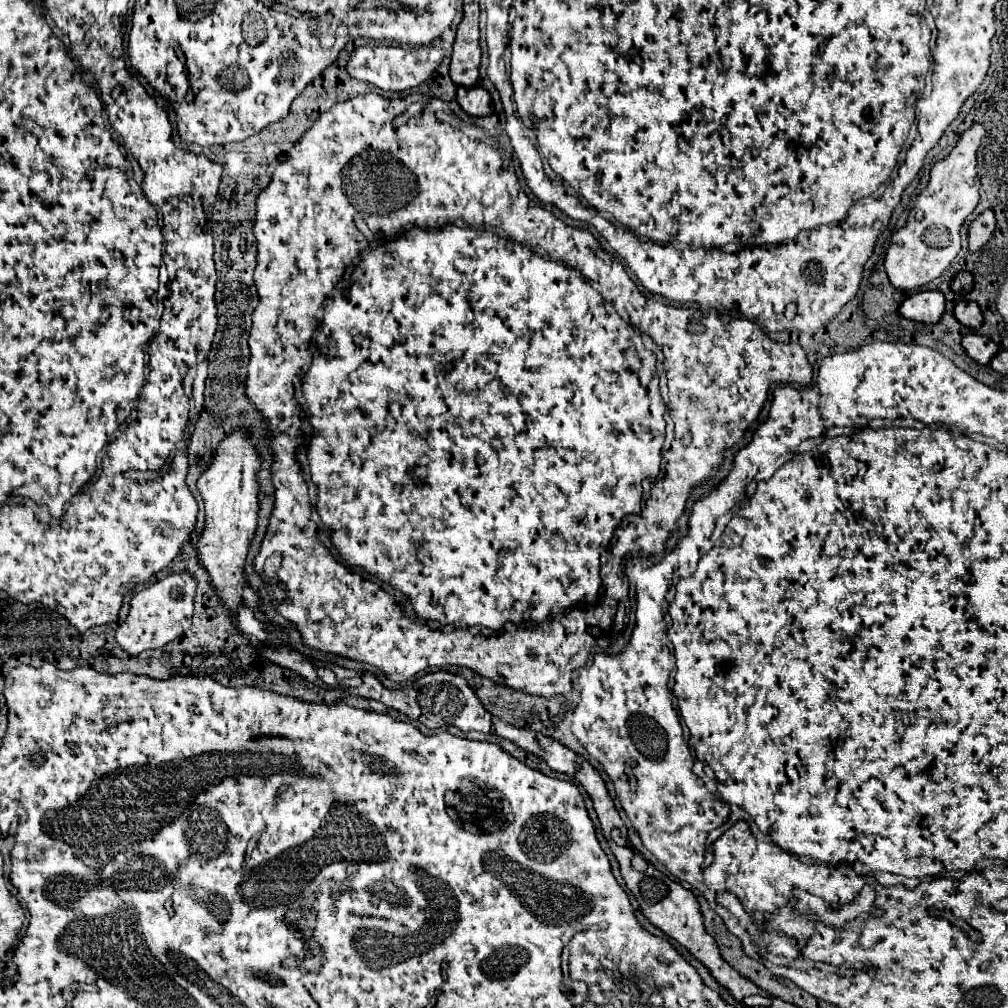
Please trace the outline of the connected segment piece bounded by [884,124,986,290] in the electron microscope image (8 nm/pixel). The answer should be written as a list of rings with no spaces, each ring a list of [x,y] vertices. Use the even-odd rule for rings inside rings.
[[[974,124],[960,136],[952,152],[944,160],[934,164],[930,172],[930,182],[916,200],[914,216],[910,216],[906,226],[892,236],[890,246],[886,250],[884,266],[890,282],[896,288],[914,290],[936,280],[960,252],[960,228],[968,214],[972,214],[972,210],[980,202],[976,150],[984,134],[984,124]]]

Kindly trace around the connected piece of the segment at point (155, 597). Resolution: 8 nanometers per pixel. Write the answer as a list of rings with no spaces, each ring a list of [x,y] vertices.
[[[176,572],[156,584],[148,586],[146,590],[138,592],[130,602],[130,614],[124,624],[116,630],[118,644],[132,656],[150,650],[162,648],[168,642],[176,640],[176,636],[184,634],[192,624],[192,608],[194,608],[194,594],[196,594],[196,578],[190,572]]]

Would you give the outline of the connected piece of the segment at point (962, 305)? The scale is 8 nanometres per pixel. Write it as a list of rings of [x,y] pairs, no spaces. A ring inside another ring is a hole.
[[[958,302],[958,306],[954,308],[954,316],[968,328],[976,330],[982,326],[982,312],[976,302]]]

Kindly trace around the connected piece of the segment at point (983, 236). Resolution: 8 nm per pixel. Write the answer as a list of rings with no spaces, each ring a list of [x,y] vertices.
[[[984,210],[970,224],[970,230],[968,230],[968,248],[970,248],[970,252],[980,250],[992,238],[994,228],[996,228],[996,216],[994,216],[994,212],[992,210]]]

